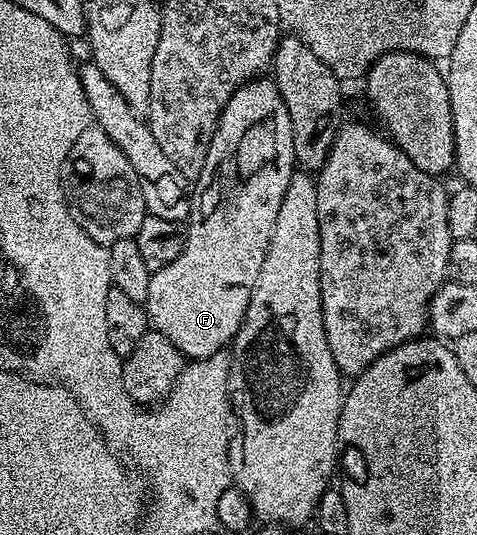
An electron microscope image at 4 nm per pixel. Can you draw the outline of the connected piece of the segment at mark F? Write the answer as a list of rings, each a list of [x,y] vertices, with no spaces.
[[[254,78],[237,88],[235,94],[227,102],[227,106],[221,111],[217,129],[211,138],[211,146],[207,150],[205,165],[199,177],[199,184],[202,184],[205,189],[198,194],[197,201],[196,196],[192,201],[187,217],[189,229],[185,232],[185,245],[182,248],[180,245],[179,251],[174,255],[173,259],[168,264],[160,265],[149,278],[147,302],[144,307],[149,313],[152,327],[156,331],[162,332],[177,347],[182,357],[188,358],[190,361],[206,360],[211,354],[222,351],[241,329],[241,323],[251,298],[251,290],[255,286],[255,278],[259,278],[259,266],[263,266],[263,258],[267,254],[267,246],[271,242],[271,234],[275,226],[275,214],[279,214],[279,202],[283,202],[283,194],[287,194],[287,186],[291,182],[295,171],[294,154],[295,146],[293,145],[291,118],[287,114],[287,106],[272,79]]]

